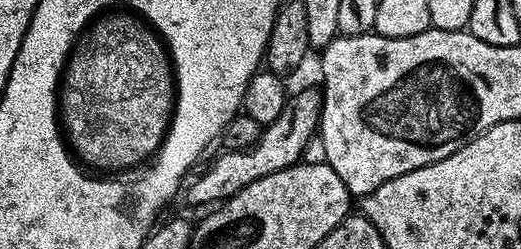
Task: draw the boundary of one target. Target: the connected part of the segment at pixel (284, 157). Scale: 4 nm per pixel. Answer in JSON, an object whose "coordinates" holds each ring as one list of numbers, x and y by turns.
{"coordinates":[[315,88,305,89,290,100,289,106,283,110,277,121,266,124,259,132,259,140,249,151,224,150,211,163,211,168,200,179,192,178,186,184,185,195,193,206,202,203,215,205,230,195,237,194,245,185,257,181,261,177,269,177,269,173,277,173,281,169,291,167,304,158,304,151,311,139,318,132,319,112,322,110,322,94]]}

